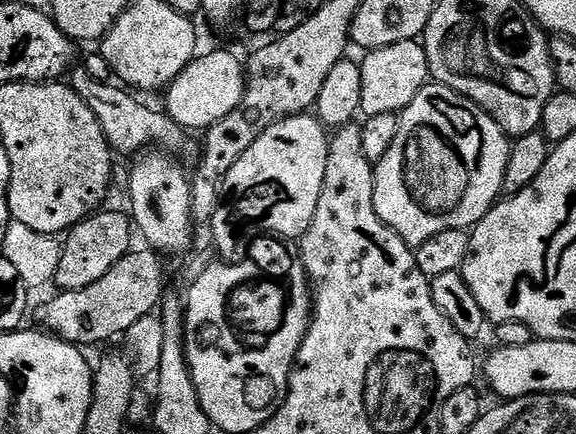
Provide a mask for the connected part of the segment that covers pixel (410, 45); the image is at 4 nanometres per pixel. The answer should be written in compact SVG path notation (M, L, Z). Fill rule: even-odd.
M410 39L409 41L397 41L397 45L385 45L378 47L376 51L367 51L361 59L359 68L361 69L361 105L360 112L364 116L380 115L381 113L393 113L399 115L421 93L421 89L427 86L431 70L427 54L422 42Z

